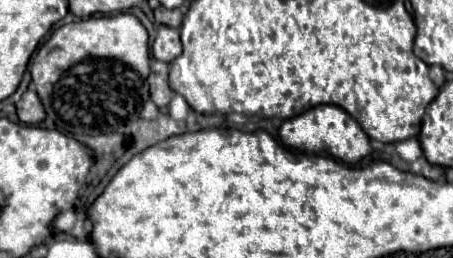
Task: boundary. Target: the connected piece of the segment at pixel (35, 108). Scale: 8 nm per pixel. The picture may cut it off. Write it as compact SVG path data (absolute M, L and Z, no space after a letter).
M27 90L21 100L17 102L17 116L23 124L37 124L45 118L45 110L43 104L37 96L35 90Z

